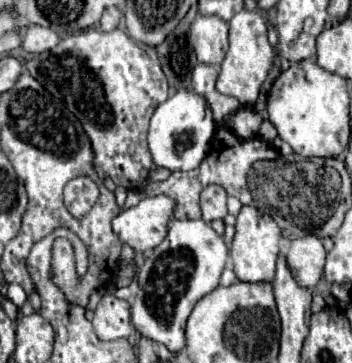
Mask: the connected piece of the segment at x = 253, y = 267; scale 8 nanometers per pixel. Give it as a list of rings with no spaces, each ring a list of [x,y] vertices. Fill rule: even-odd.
[[[242,206],[240,214],[236,216],[236,234],[230,248],[230,256],[234,262],[234,272],[242,282],[272,282],[276,258],[278,258],[278,242],[280,242],[280,228],[262,208],[256,206]]]

